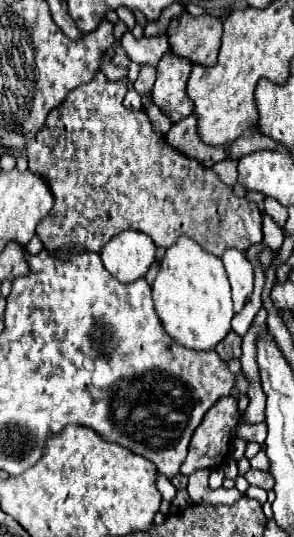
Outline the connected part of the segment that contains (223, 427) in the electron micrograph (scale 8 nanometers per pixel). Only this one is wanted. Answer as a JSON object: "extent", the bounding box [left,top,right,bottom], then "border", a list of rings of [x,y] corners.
{"extent":[180,398,238,476],"border":[[[222,398],[204,416],[192,434],[188,456],[180,466],[180,474],[190,476],[200,468],[218,468],[224,464],[230,448],[230,432],[238,424],[238,400]]]}

